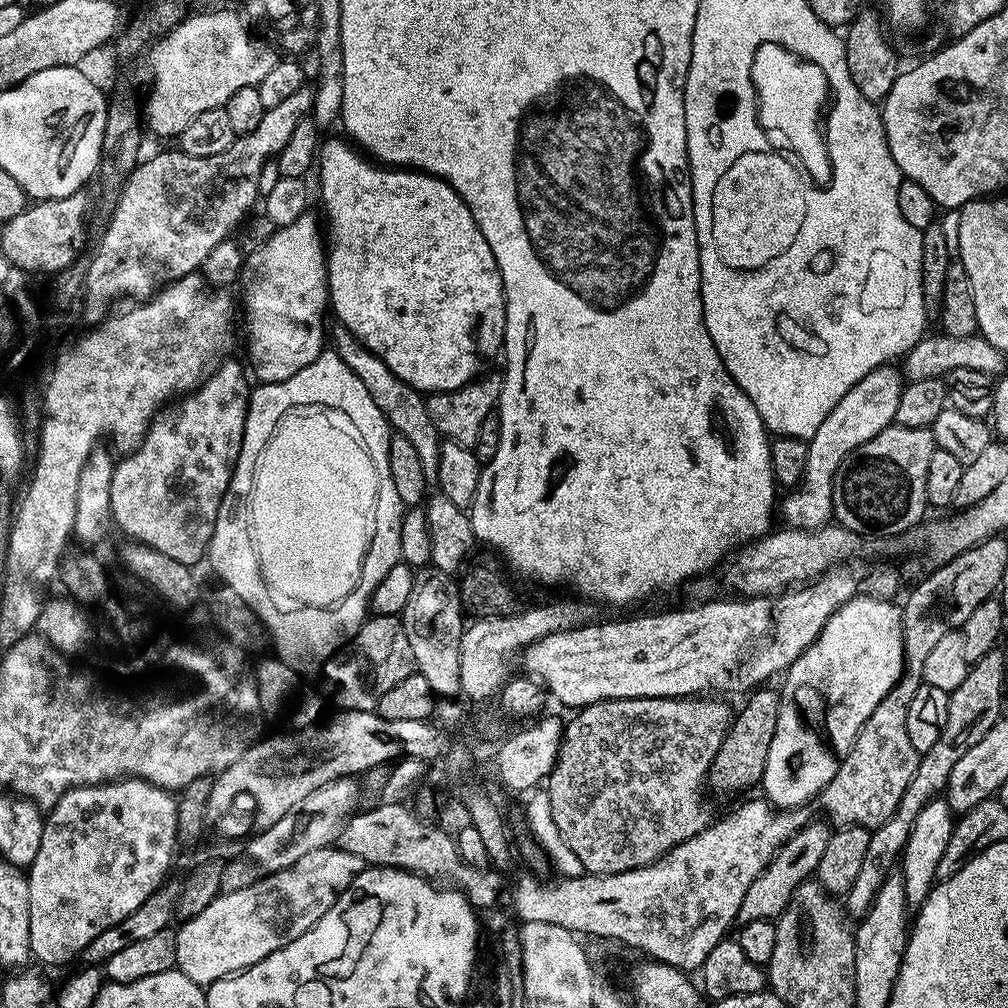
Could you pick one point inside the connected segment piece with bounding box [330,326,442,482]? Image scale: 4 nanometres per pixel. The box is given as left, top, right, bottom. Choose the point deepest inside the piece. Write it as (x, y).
(406, 409)

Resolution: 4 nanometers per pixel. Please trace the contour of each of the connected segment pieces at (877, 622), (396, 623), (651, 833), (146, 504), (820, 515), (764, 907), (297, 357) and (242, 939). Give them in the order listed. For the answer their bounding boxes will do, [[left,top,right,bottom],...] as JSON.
[[762,594,904,810],[322,615,416,712],[546,698,733,876],[110,360,250,566],[778,363,905,528],[736,822,833,924],[242,210,330,384],[175,850,366,986]]

